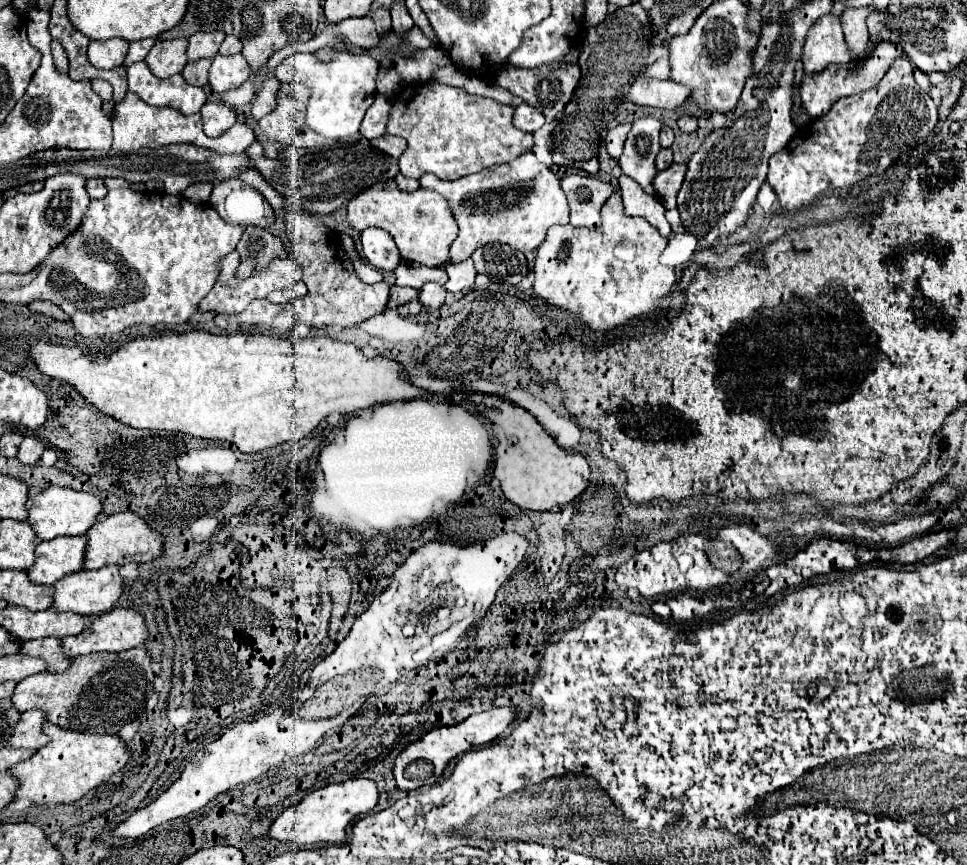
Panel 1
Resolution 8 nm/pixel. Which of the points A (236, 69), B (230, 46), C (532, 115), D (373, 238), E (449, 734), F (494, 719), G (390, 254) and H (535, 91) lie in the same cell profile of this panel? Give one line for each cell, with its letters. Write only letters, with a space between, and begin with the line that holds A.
A
B
C
D G
E F
H

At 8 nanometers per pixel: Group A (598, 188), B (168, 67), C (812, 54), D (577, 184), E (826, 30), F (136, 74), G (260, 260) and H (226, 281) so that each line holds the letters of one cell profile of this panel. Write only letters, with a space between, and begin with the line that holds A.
A D
B
C E
F
G
H

